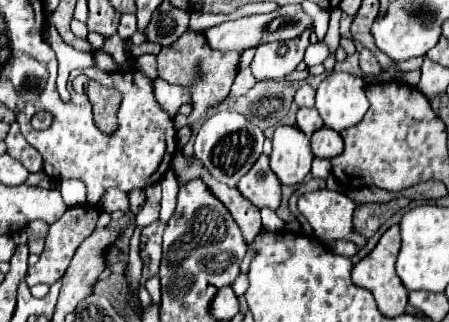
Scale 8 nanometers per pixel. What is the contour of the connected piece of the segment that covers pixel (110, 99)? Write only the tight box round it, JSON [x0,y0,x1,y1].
[73,74,121,133]

